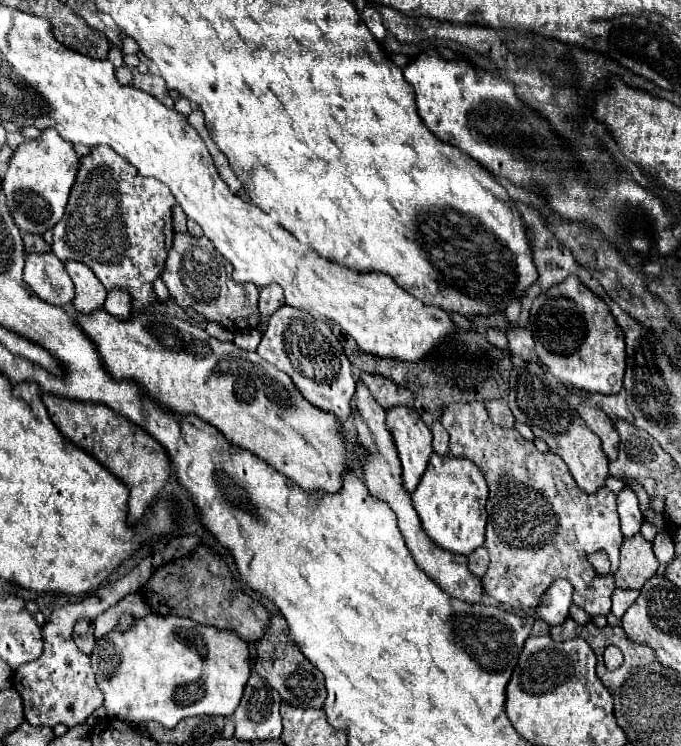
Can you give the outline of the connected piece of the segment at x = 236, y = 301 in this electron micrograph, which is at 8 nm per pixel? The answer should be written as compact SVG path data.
M176 233L160 279L166 283L172 299L180 307L192 307L194 311L204 315L206 321L216 321L232 333L256 329L260 325L258 287L254 283L236 283L232 279L230 263L216 251L208 237Z

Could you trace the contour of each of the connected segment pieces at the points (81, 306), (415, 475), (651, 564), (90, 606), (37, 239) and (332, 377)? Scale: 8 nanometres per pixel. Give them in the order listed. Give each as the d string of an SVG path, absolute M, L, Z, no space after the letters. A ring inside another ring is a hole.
M66 261L66 271L76 285L74 307L80 313L92 313L94 309L102 309L102 301L106 299L106 289L98 281L98 277L80 261Z
M410 405L390 407L386 425L392 433L402 463L402 481L406 485L406 491L412 493L432 455L432 431L426 427L418 411Z
M640 533L624 539L620 547L620 567L616 571L616 585L620 589L642 589L642 585L656 575L658 559L652 551L652 543Z
M144 557L128 575L124 575L116 583L100 587L100 591L88 595L80 603L68 603L52 611L50 621L46 621L42 627L42 639L44 639L42 655L36 661L20 665L12 677L12 685L16 685L16 689L24 697L24 719L30 725L54 727L58 723L64 723L68 727L76 727L84 723L102 705L102 691L94 681L94 673L90 669L90 657L84 655L72 641L72 627L78 619L96 619L108 607L116 605L124 595L138 591L138 585L144 585L150 579L150 573L152 573L152 559Z
M24 233L24 247L26 253L50 253L52 247L42 239L42 235L32 235L32 233Z
M284 305L270 317L256 353L274 367L288 373L308 401L312 401L320 409L338 413L338 419L342 423L346 421L346 417L350 415L350 399L354 395L356 379L352 365L328 323L312 317L310 313L302 313L300 309L290 309L288 305Z

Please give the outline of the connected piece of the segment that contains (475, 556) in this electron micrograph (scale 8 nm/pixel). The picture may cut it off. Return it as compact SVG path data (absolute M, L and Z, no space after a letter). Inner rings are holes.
M478 547L476 551L472 551L468 555L468 569L472 575L476 575L478 579L484 577L486 569L488 569L488 551L484 547Z

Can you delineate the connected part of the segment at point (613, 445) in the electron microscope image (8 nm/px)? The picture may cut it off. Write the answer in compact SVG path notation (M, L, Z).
M580 403L578 413L586 421L586 425L602 439L602 447L608 459L614 461L618 457L618 443L620 443L620 435L614 427L614 421L600 407L588 403Z

